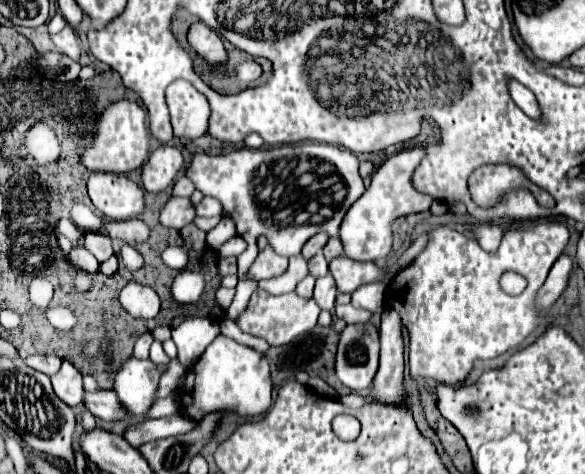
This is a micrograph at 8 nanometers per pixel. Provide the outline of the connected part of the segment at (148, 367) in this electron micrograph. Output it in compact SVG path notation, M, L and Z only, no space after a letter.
M128 358L116 372L114 390L132 416L146 414L156 402L160 370L152 360Z

